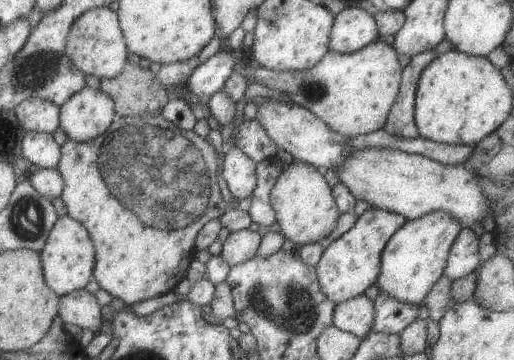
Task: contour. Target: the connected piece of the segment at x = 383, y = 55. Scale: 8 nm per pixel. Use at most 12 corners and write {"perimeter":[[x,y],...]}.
{"perimeter":[[379,38],[308,71],[234,72],[310,109],[347,139],[385,126],[402,80]]}

